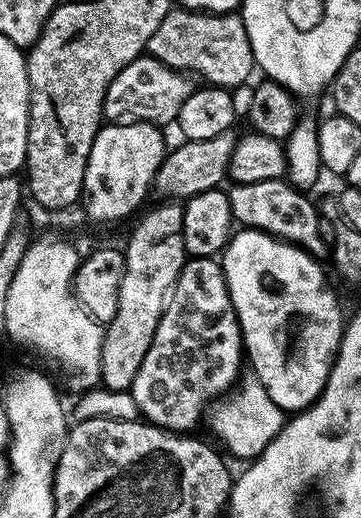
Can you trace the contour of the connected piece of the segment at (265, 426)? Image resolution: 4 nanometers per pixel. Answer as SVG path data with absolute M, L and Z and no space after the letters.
M245 374L232 390L208 409L207 424L208 420L210 430L225 443L230 457L238 456L244 462L252 462L285 429L287 413L275 402L275 398L271 398L271 394L267 394L267 386L263 386L258 376Z

